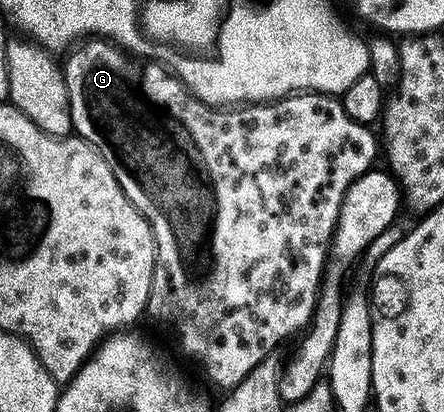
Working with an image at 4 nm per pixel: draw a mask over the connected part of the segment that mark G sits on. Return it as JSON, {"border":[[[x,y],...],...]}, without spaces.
{"border":[[[87,39],[81,42],[66,59],[64,72],[72,107],[74,133],[94,146],[96,151],[100,151],[108,167],[112,167],[112,175],[116,175],[124,195],[128,195],[128,199],[142,212],[144,219],[148,219],[154,232],[158,258],[152,279],[149,316],[154,316],[160,324],[167,325],[178,336],[178,345],[182,348],[183,355],[188,360],[195,361],[206,372],[206,377],[212,384],[219,385],[222,391],[235,389],[240,383],[244,383],[244,379],[248,379],[248,375],[252,375],[252,371],[256,371],[256,367],[260,367],[260,363],[264,363],[264,359],[277,354],[277,349],[293,333],[298,333],[303,328],[302,333],[311,324],[345,195],[357,180],[375,168],[374,160],[377,157],[379,160],[380,157],[380,141],[375,130],[356,123],[348,115],[348,111],[344,111],[337,96],[325,93],[291,95],[280,101],[245,107],[205,105],[165,64],[149,65],[149,60],[135,59],[129,52],[105,39]]]}

